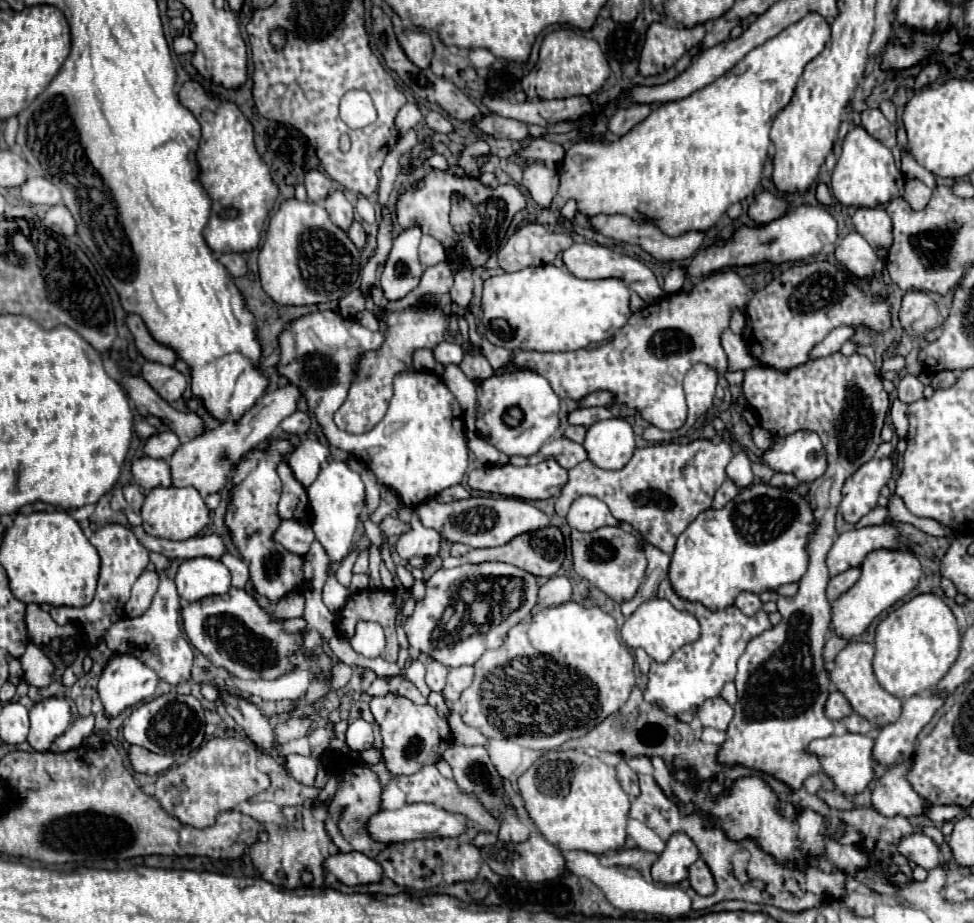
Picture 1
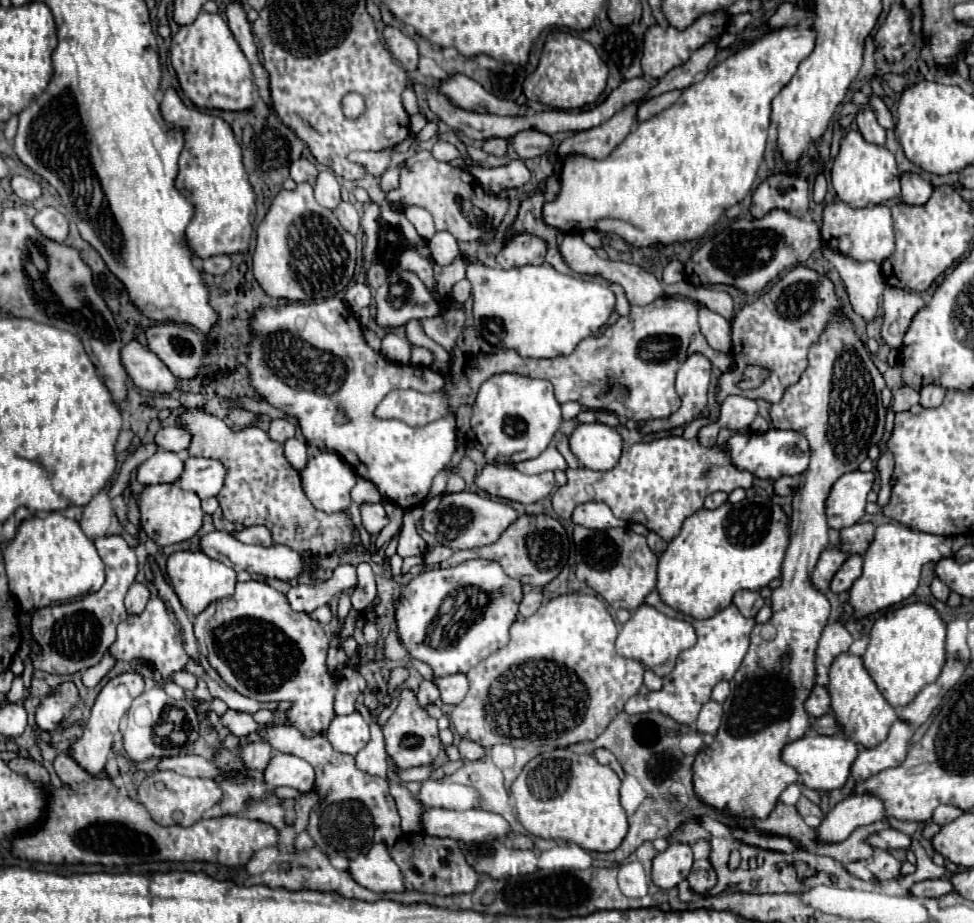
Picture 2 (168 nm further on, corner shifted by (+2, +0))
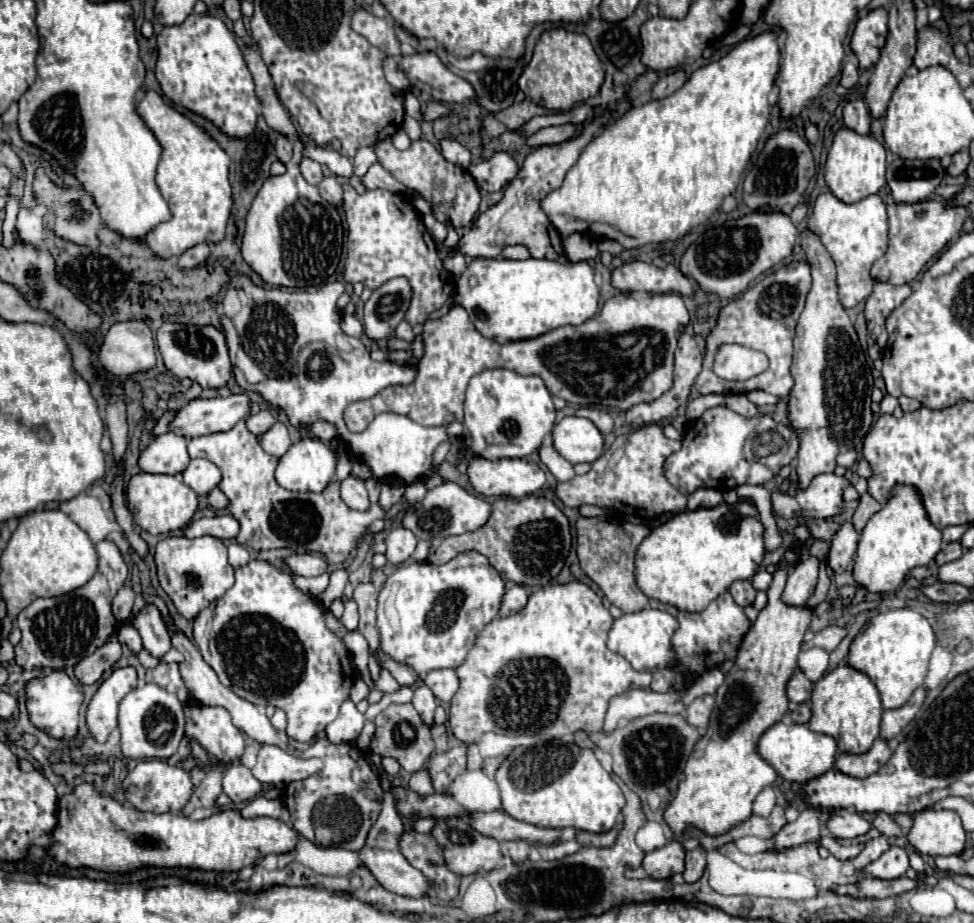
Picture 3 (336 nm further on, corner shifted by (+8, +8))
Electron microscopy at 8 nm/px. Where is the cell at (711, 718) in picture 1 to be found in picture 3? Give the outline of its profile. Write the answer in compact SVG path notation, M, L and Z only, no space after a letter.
M713 695L697 697L697 699L687 707L687 721L689 721L689 725L693 725L693 727L707 727L709 715L711 715L711 711L713 711L713 705L715 705Z

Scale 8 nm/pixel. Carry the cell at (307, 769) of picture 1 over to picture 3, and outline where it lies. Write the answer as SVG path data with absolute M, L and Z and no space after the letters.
M263 745L257 755L257 763L251 771L255 779L259 779L261 783L271 783L277 789L283 789L293 781L307 779L319 769L321 769L321 759L297 759L295 755L279 747Z

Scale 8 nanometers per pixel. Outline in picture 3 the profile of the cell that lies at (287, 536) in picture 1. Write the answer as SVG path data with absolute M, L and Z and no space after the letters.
M233 515L201 517L187 527L185 537L211 535L211 537L219 537L219 539L235 539L237 531L239 531L239 523L237 523L237 519L233 519Z

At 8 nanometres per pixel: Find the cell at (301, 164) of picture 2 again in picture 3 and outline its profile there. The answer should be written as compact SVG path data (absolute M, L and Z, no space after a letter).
M279 135L277 137L277 143L275 143L275 151L277 151L277 157L281 163L287 163L291 159L291 143L287 137Z

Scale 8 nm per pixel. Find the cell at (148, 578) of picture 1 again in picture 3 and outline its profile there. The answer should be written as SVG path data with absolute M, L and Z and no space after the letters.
M129 585L121 587L113 599L113 615L117 621L127 621L131 617L133 601L135 601L135 591Z

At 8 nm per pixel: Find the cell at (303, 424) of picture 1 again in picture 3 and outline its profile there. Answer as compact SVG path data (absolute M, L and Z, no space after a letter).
M259 411L259 413L247 417L247 429L255 435L269 431L273 427L273 423L275 423L275 417L269 411Z

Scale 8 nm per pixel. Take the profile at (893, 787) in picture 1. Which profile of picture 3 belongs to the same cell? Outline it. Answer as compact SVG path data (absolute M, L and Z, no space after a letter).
M807 807L805 811L801 811L801 815L793 821L787 823L775 837L775 849L783 849L783 847L797 847L803 843L817 843L825 831L825 821L831 819L831 811L823 811L823 809L813 809Z

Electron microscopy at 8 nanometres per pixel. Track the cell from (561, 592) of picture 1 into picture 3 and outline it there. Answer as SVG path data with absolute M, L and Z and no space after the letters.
M511 585L505 593L505 599L503 599L503 605L501 605L501 611L499 615L505 617L505 615L515 615L517 611L521 611L525 607L529 599L529 593L525 591L523 585Z

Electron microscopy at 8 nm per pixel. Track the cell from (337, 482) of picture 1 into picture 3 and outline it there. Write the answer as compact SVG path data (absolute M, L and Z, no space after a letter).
M303 437L281 457L275 479L289 491L321 493L333 481L339 453L319 439Z

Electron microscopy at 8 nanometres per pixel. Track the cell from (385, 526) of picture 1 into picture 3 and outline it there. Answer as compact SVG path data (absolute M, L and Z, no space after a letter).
M349 475L341 483L341 499L355 511L367 511L369 509L369 495L367 495L365 483L353 475Z

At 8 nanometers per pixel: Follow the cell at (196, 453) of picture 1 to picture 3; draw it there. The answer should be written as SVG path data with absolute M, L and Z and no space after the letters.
M191 459L181 477L183 483L189 485L197 495L207 495L221 481L221 471L209 459Z

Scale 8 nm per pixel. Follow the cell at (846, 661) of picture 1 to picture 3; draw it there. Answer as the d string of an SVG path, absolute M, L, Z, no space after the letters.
M839 663L833 671L823 675L823 679L815 683L811 695L811 711L811 731L833 735L841 751L865 753L879 735L883 705L877 687L865 673L853 669L849 663Z

